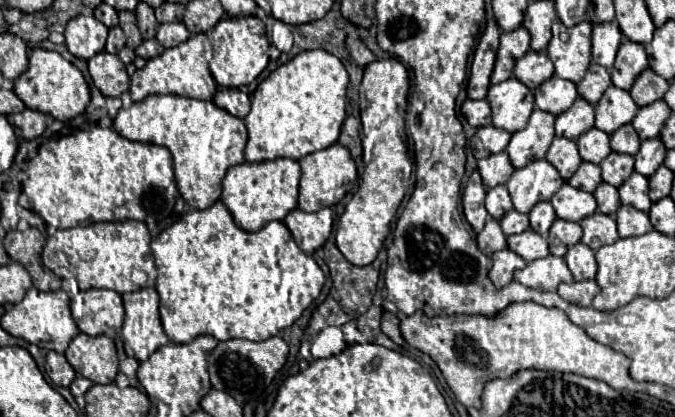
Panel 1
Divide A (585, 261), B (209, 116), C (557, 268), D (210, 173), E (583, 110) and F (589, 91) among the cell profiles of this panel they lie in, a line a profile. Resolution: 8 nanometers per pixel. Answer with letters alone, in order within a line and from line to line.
A
B D
C
E
F

